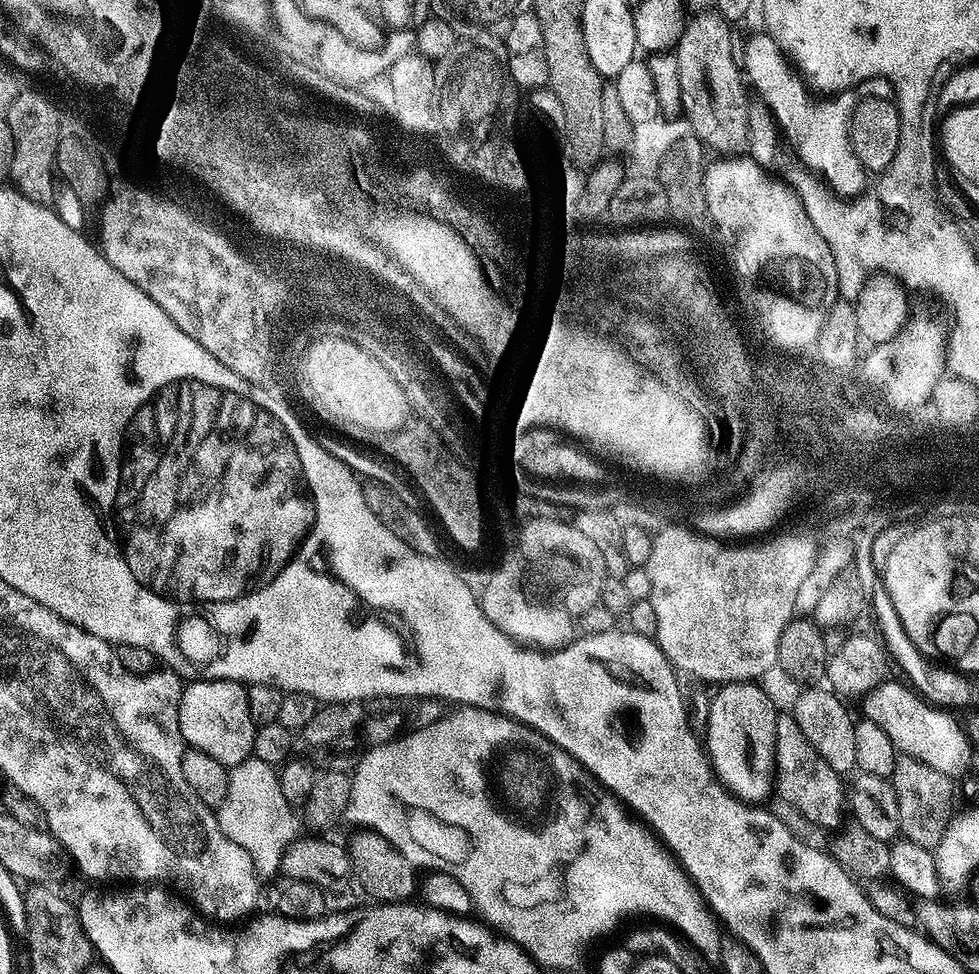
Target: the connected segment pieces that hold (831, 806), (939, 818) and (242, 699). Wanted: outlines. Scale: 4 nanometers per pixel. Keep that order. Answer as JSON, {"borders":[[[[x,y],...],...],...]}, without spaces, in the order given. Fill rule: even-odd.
{"borders":[[[[780,714],[776,718],[774,730],[774,746],[776,747],[776,774],[774,792],[781,796],[792,808],[797,808],[806,819],[820,828],[835,829],[841,823],[840,811],[846,808],[846,788],[840,785],[841,773],[830,770],[830,766],[822,759],[822,754],[806,742],[806,734],[802,734],[798,722],[794,722],[791,714]]],[[[900,754],[894,762],[890,779],[898,798],[900,836],[914,842],[914,846],[934,850],[954,819],[952,803],[956,800],[956,788],[952,785],[955,784],[953,777],[942,774],[942,770],[934,770],[934,766],[926,766],[926,762],[918,758]]],[[[193,680],[185,683],[178,706],[178,726],[188,748],[197,748],[202,750],[202,754],[210,754],[214,762],[222,762],[222,766],[229,770],[252,756],[254,734],[258,727],[254,718],[250,718],[248,689],[237,680]]]]}

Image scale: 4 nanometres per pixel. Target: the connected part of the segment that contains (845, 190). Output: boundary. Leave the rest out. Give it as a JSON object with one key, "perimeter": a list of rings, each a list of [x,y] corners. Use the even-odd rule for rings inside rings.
{"perimeter":[[[759,30],[744,44],[744,56],[742,52],[742,72],[754,87],[760,91],[759,99],[768,105],[769,110],[775,116],[777,125],[794,140],[798,142],[798,152],[801,158],[816,171],[821,172],[823,179],[831,186],[832,190],[844,196],[859,195],[866,186],[866,171],[858,158],[852,153],[851,139],[848,136],[849,120],[852,114],[851,103],[843,104],[840,98],[832,98],[829,104],[808,104],[809,89],[803,79],[794,73],[793,67],[776,45],[772,36],[767,31]]]}

